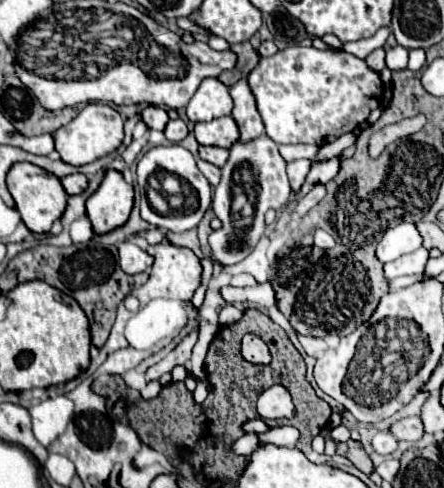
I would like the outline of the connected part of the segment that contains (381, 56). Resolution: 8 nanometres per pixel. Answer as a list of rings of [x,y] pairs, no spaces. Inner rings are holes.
[[[377,48],[377,50],[373,50],[373,52],[365,58],[365,62],[367,62],[373,70],[381,72],[381,70],[385,68],[385,48]]]

